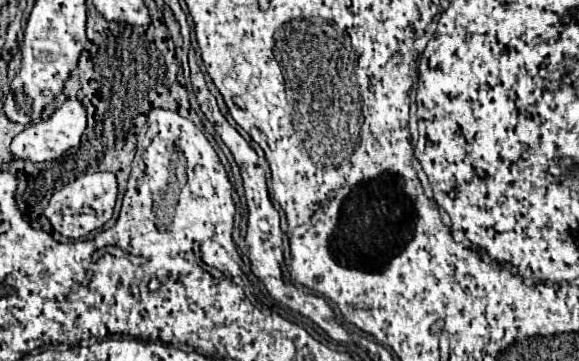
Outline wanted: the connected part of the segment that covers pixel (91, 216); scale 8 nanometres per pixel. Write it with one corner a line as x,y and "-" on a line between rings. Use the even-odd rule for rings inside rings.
113,173
83,175
83,177
75,179
73,183
65,185
63,189
59,189
51,197
51,201
45,209
45,217
49,219
53,229
59,231
61,235
71,237
71,239
79,239
79,237
89,235
91,231
103,227
111,219
115,199
117,199
117,179

